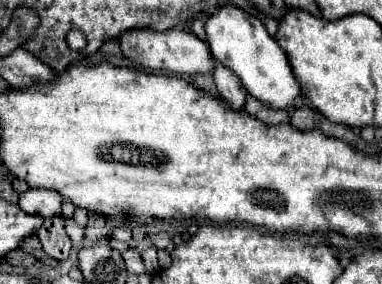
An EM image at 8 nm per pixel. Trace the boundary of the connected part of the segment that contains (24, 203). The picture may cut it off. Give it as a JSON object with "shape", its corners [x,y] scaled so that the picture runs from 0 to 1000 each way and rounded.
{"shape":[[[76,662],[50,683],[50,725],[71,754],[102,754],[113,768],[160,754],[160,690],[144,669],[123,662]]]}

